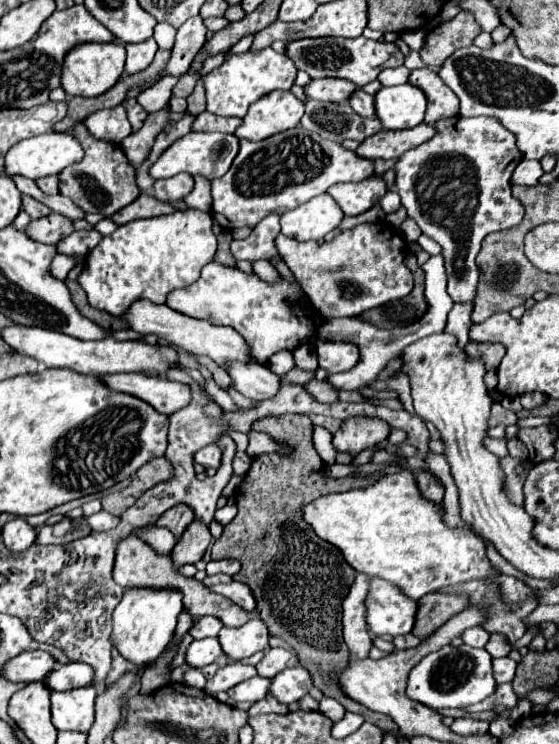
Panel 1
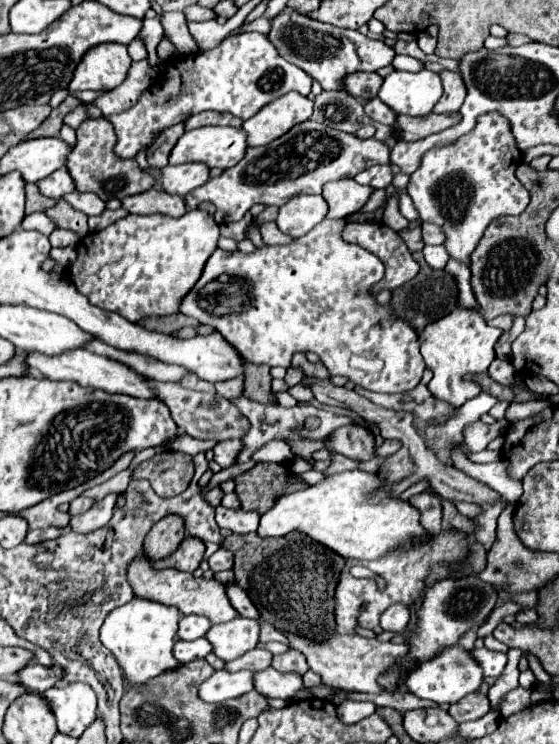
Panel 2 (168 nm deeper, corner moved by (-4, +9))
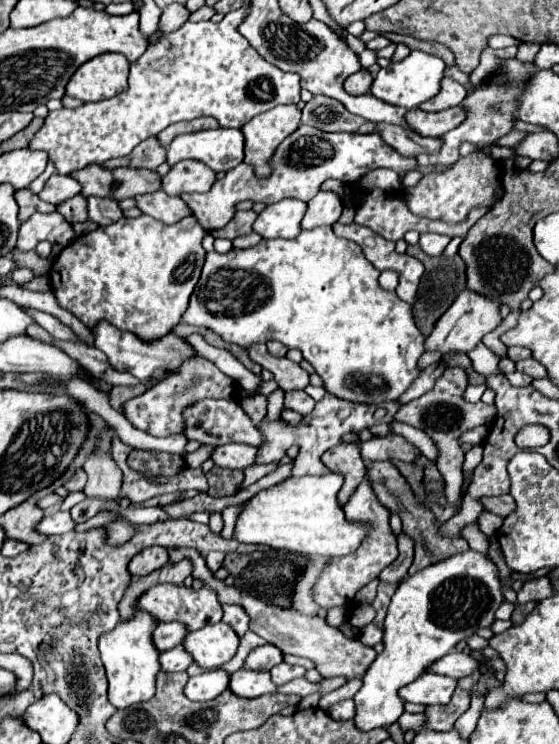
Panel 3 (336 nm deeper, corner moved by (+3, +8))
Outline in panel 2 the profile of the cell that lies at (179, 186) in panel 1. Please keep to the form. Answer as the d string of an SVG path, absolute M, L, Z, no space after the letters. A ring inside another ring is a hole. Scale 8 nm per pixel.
M202 162L166 166L162 170L162 186L168 194L186 196L190 190L202 186L210 178L208 172L210 172L210 168Z

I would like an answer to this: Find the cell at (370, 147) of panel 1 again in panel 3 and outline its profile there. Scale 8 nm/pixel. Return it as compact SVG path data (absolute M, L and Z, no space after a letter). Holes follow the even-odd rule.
M461 105L451 107L447 111L437 111L437 113L427 113L421 109L409 111L407 113L407 123L411 125L413 131L425 135L425 137L441 137L447 131L459 127L465 121L467 113Z

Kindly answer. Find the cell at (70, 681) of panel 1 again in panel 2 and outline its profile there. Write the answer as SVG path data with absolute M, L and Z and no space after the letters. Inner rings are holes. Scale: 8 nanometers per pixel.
M28 664L26 668L22 668L18 672L18 682L22 686L26 686L32 692L44 692L48 688L52 688L58 680L62 680L62 668L54 668L54 666L42 666L42 664Z

